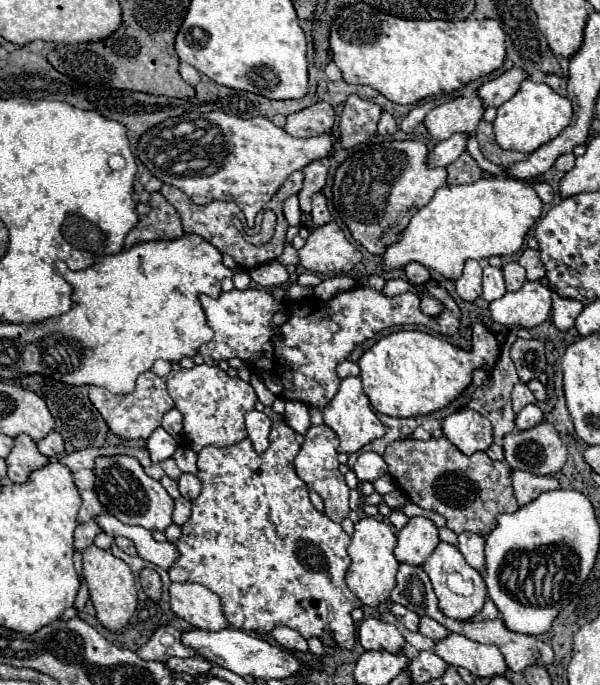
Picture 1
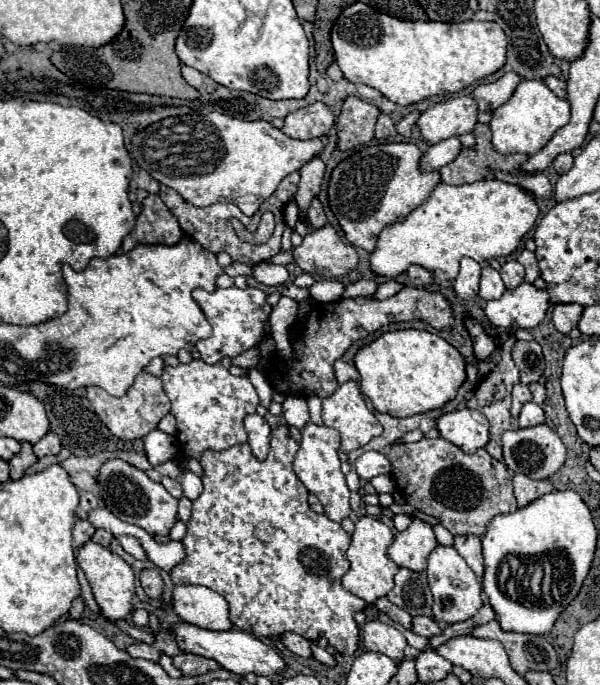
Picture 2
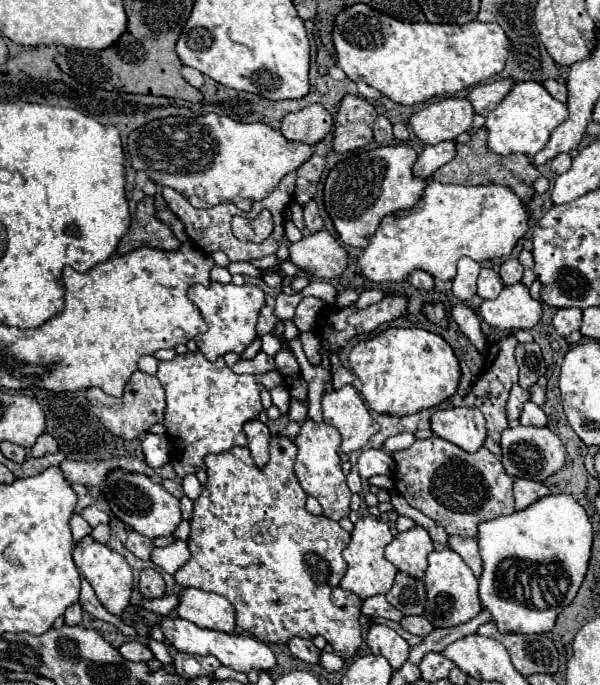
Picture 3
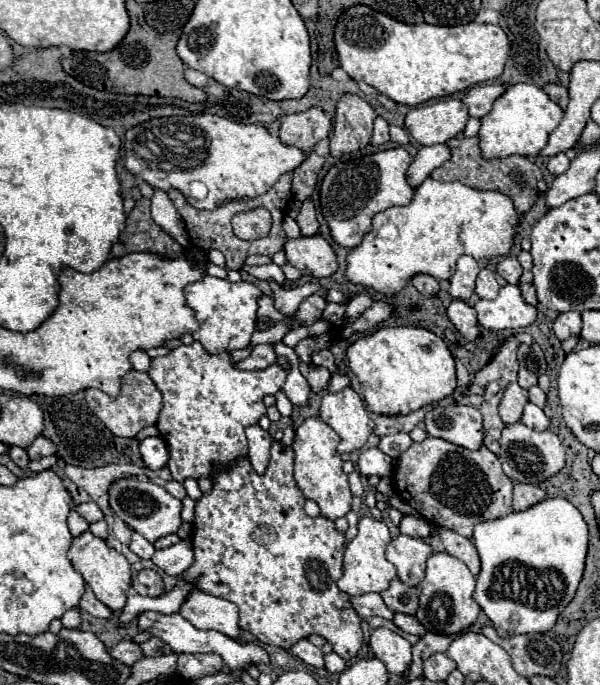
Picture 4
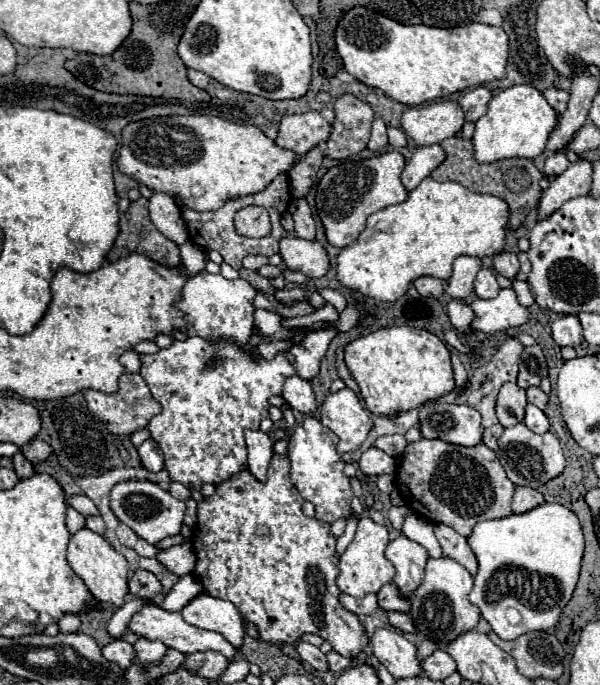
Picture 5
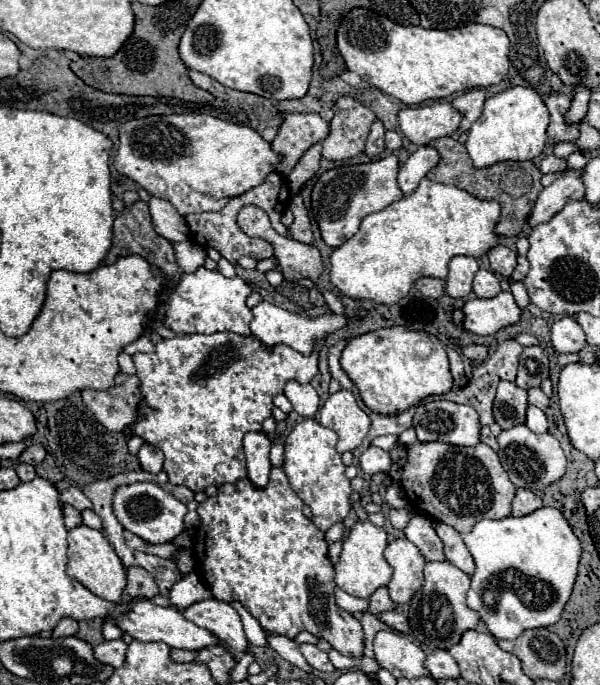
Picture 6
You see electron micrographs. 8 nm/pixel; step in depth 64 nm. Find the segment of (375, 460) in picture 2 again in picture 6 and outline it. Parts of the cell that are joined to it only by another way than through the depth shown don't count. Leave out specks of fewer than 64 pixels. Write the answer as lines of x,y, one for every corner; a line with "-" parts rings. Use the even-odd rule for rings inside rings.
370,446
362,458
360,458
360,468
366,472
366,474
376,474
376,472
388,472
390,470
390,464
392,464
392,458
386,450
382,448
376,448
376,446

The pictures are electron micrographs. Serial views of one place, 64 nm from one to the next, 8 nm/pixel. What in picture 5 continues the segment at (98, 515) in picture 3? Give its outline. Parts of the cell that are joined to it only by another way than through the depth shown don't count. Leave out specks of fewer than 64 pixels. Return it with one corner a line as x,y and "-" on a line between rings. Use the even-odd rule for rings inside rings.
84,494
66,496
66,502
68,502
74,510
78,510
82,516
94,516
94,514
98,514
98,508
94,506
94,502
92,502
88,496
84,496

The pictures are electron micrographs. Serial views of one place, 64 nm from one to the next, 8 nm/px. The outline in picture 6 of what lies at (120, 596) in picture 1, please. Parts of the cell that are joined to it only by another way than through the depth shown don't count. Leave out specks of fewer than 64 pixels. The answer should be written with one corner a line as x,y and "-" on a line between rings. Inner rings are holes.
84,524
68,530
68,576
84,584
90,592
94,592
98,598
120,602
124,586
126,586
126,570
116,556
112,544
106,540
106,536
100,530
88,528

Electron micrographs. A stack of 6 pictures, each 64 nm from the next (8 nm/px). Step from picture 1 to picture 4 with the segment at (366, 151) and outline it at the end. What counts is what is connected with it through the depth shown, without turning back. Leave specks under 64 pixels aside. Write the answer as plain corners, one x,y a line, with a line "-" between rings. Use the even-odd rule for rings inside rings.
398,146
390,150
382,150
370,156
362,156
354,160
346,160
334,164
320,184
320,210
324,220
328,222
330,234
336,244
344,248
354,248
362,242
362,236
372,228
372,216
390,208
404,206
412,200
414,188
406,182
406,170
412,158
408,152

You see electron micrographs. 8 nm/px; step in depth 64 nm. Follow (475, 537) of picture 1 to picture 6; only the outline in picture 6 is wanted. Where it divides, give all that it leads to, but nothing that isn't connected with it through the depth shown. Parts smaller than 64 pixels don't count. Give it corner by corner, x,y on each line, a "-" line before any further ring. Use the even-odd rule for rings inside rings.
434,522
434,530
436,530
436,534
442,538
442,542
444,542
446,560
448,560
450,564
454,564
456,568
460,568
462,572
466,572
466,574
472,576
472,572
474,572
476,566
474,566
474,560
472,560
468,548
464,546
460,534
458,534
452,526
442,524
442,522
440,522
440,524

